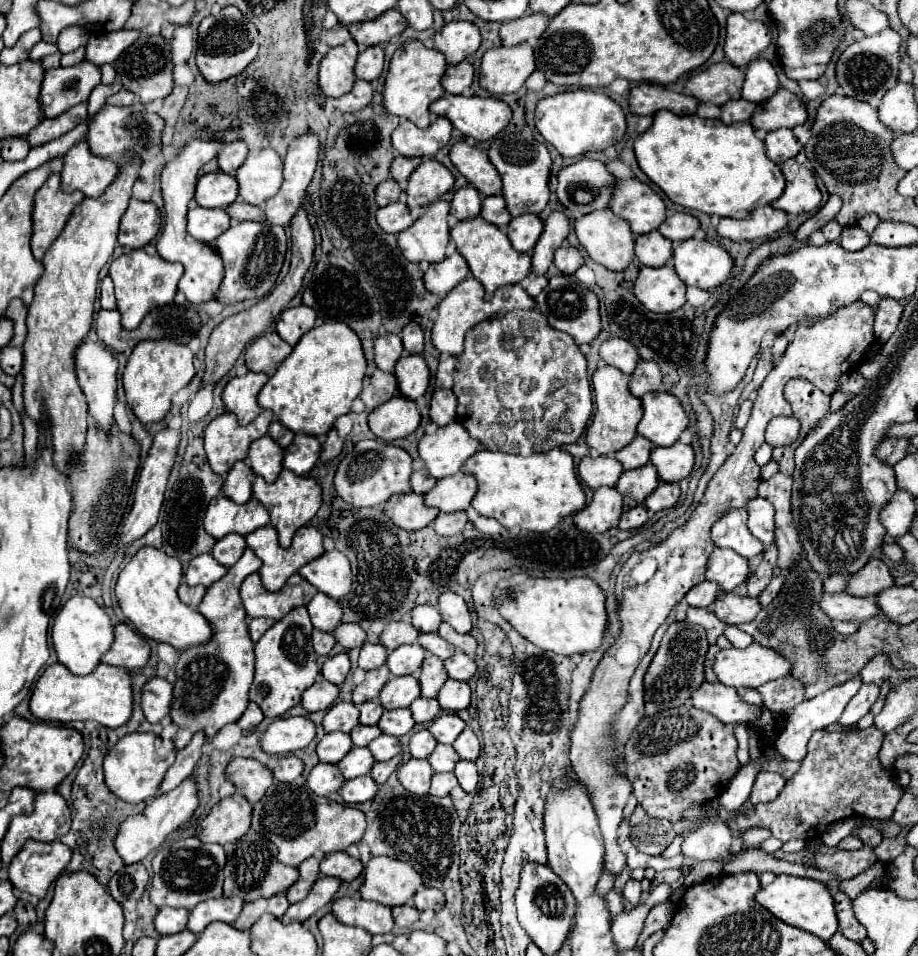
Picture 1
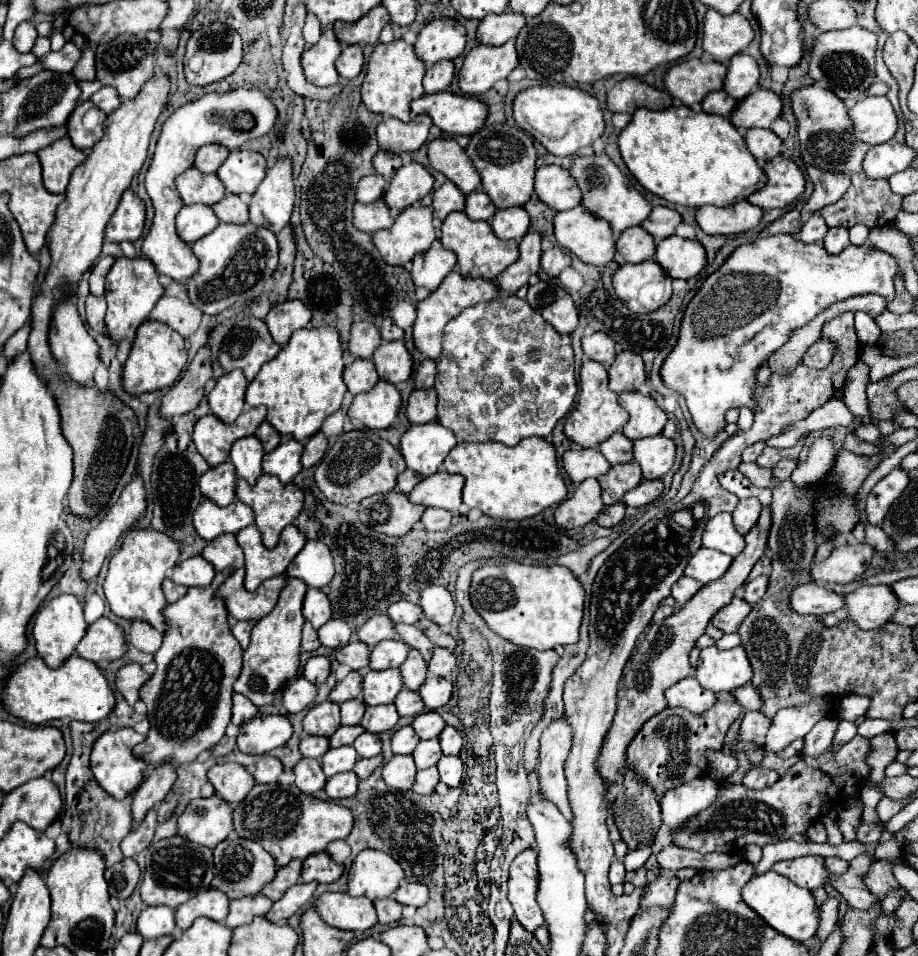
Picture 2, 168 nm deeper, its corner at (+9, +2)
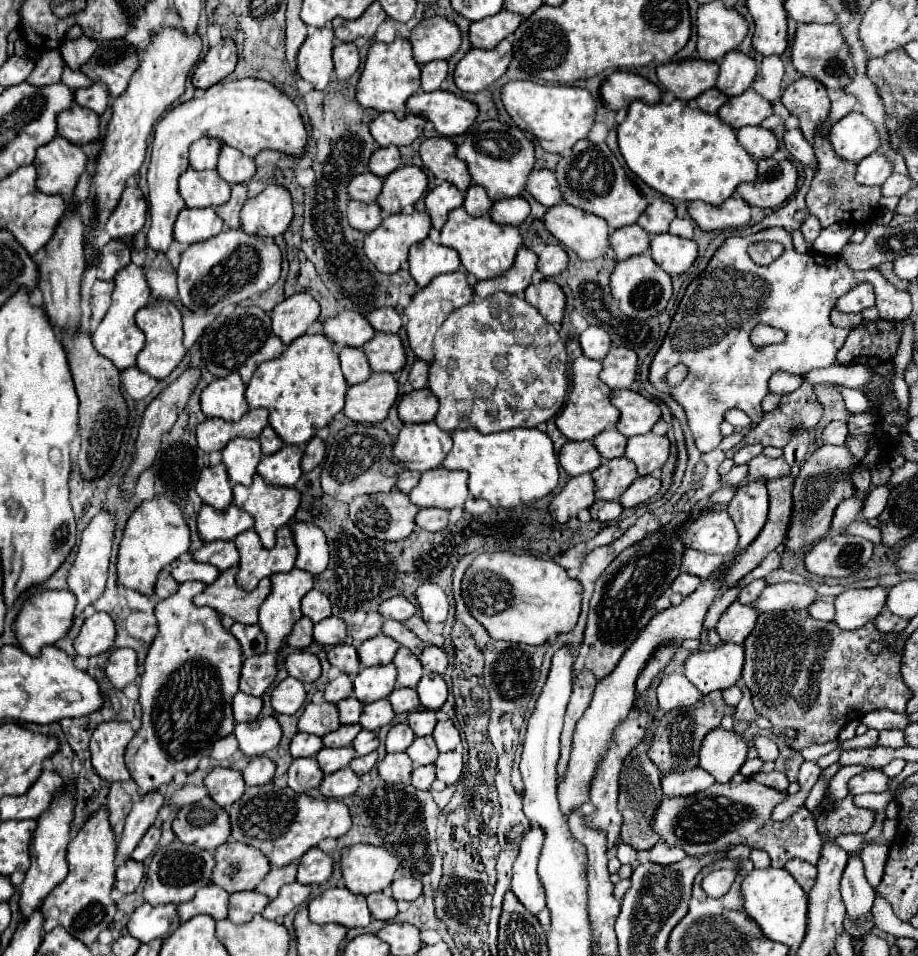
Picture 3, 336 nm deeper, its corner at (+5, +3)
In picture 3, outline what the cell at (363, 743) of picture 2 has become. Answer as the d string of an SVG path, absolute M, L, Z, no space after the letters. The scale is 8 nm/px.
M362 729L360 735L354 739L354 749L356 749L356 755L368 755L372 751L378 749L378 735L374 731L366 731Z

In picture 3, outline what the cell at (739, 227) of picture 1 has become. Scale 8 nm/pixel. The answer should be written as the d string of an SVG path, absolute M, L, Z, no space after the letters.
M740 195L726 199L722 205L708 205L700 201L690 203L688 213L704 231L744 227L750 221L750 205Z

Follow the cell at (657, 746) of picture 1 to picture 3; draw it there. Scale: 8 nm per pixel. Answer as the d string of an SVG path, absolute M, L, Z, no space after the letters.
M712 691L712 693L704 695L700 699L700 703L696 703L688 709L672 709L672 711L664 713L656 725L654 739L650 741L648 757L652 759L652 763L658 767L658 771L662 775L666 775L670 771L694 769L698 765L698 753L700 753L702 739L710 731L720 727L720 721L724 719L724 715L734 715L734 711L736 709L724 701L720 691Z

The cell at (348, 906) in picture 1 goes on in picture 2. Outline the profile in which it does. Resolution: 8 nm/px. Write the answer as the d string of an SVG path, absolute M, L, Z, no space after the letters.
M324 892L314 900L314 908L326 924L340 930L368 930L378 922L368 898L352 898L346 892Z

